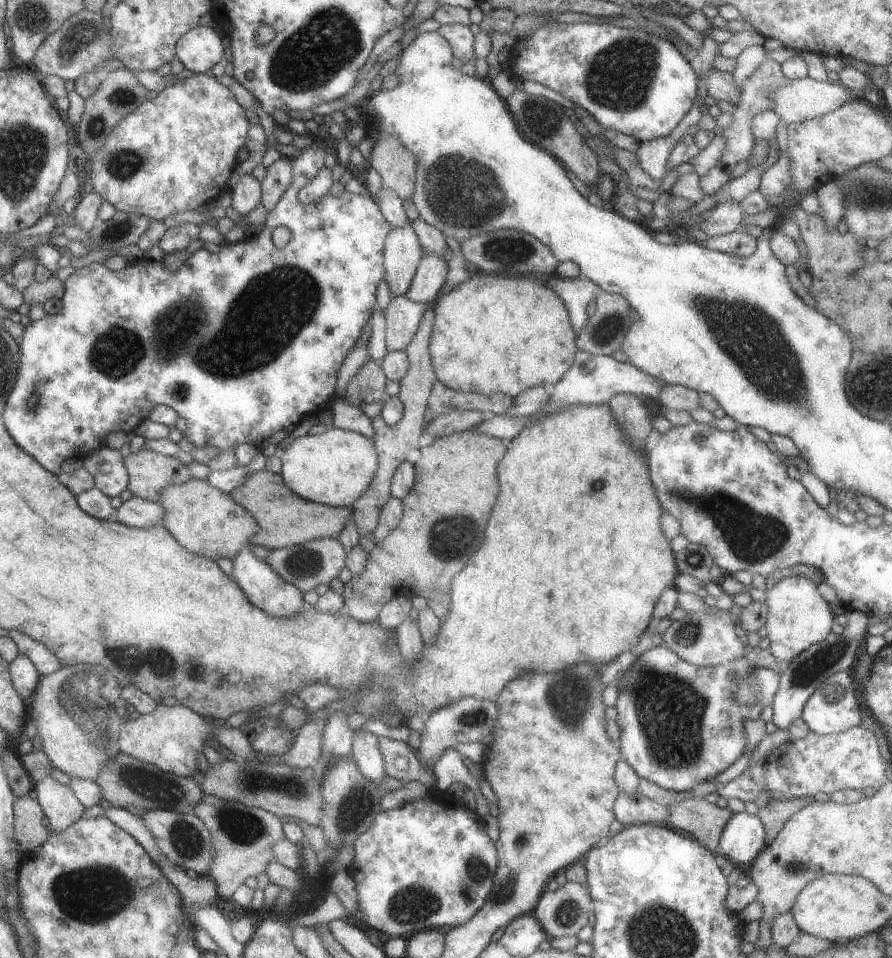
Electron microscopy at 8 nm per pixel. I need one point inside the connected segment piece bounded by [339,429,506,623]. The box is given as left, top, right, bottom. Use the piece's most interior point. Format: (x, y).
(455, 477)

